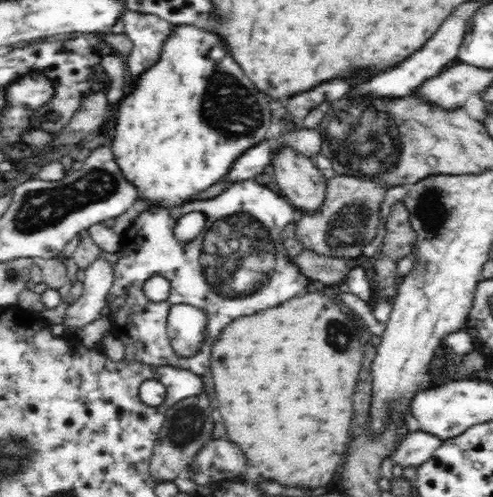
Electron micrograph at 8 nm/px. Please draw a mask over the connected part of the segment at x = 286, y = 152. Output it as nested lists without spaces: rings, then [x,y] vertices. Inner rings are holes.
[[[285,147],[273,155],[270,167],[275,171],[280,194],[296,207],[297,214],[313,216],[321,213],[327,180],[314,159]]]

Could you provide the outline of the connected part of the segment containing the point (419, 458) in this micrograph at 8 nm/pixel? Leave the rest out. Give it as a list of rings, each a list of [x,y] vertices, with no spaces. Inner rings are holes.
[[[412,428],[403,439],[399,439],[397,447],[389,458],[394,466],[402,466],[403,469],[410,466],[416,468],[424,464],[442,443],[441,438]]]

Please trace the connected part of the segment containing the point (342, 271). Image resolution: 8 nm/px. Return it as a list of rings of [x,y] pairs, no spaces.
[[[305,248],[293,261],[308,279],[312,282],[319,281],[325,286],[337,287],[348,275],[344,257],[322,255]]]

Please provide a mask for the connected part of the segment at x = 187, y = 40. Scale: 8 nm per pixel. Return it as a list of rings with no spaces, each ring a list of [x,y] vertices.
[[[176,26],[174,34],[168,36],[166,44],[162,46],[160,62],[140,76],[134,92],[119,101],[118,120],[116,120],[116,140],[112,140],[111,153],[114,154],[120,174],[138,188],[137,196],[140,200],[172,208],[192,200],[196,194],[204,190],[192,188],[206,188],[228,175],[232,164],[238,156],[242,156],[250,149],[248,140],[232,144],[224,144],[224,136],[252,136],[254,146],[260,144],[272,122],[268,114],[268,98],[266,94],[258,92],[256,86],[238,70],[238,64],[222,50],[222,42],[214,38],[214,34],[206,30],[198,30],[194,26]]]

